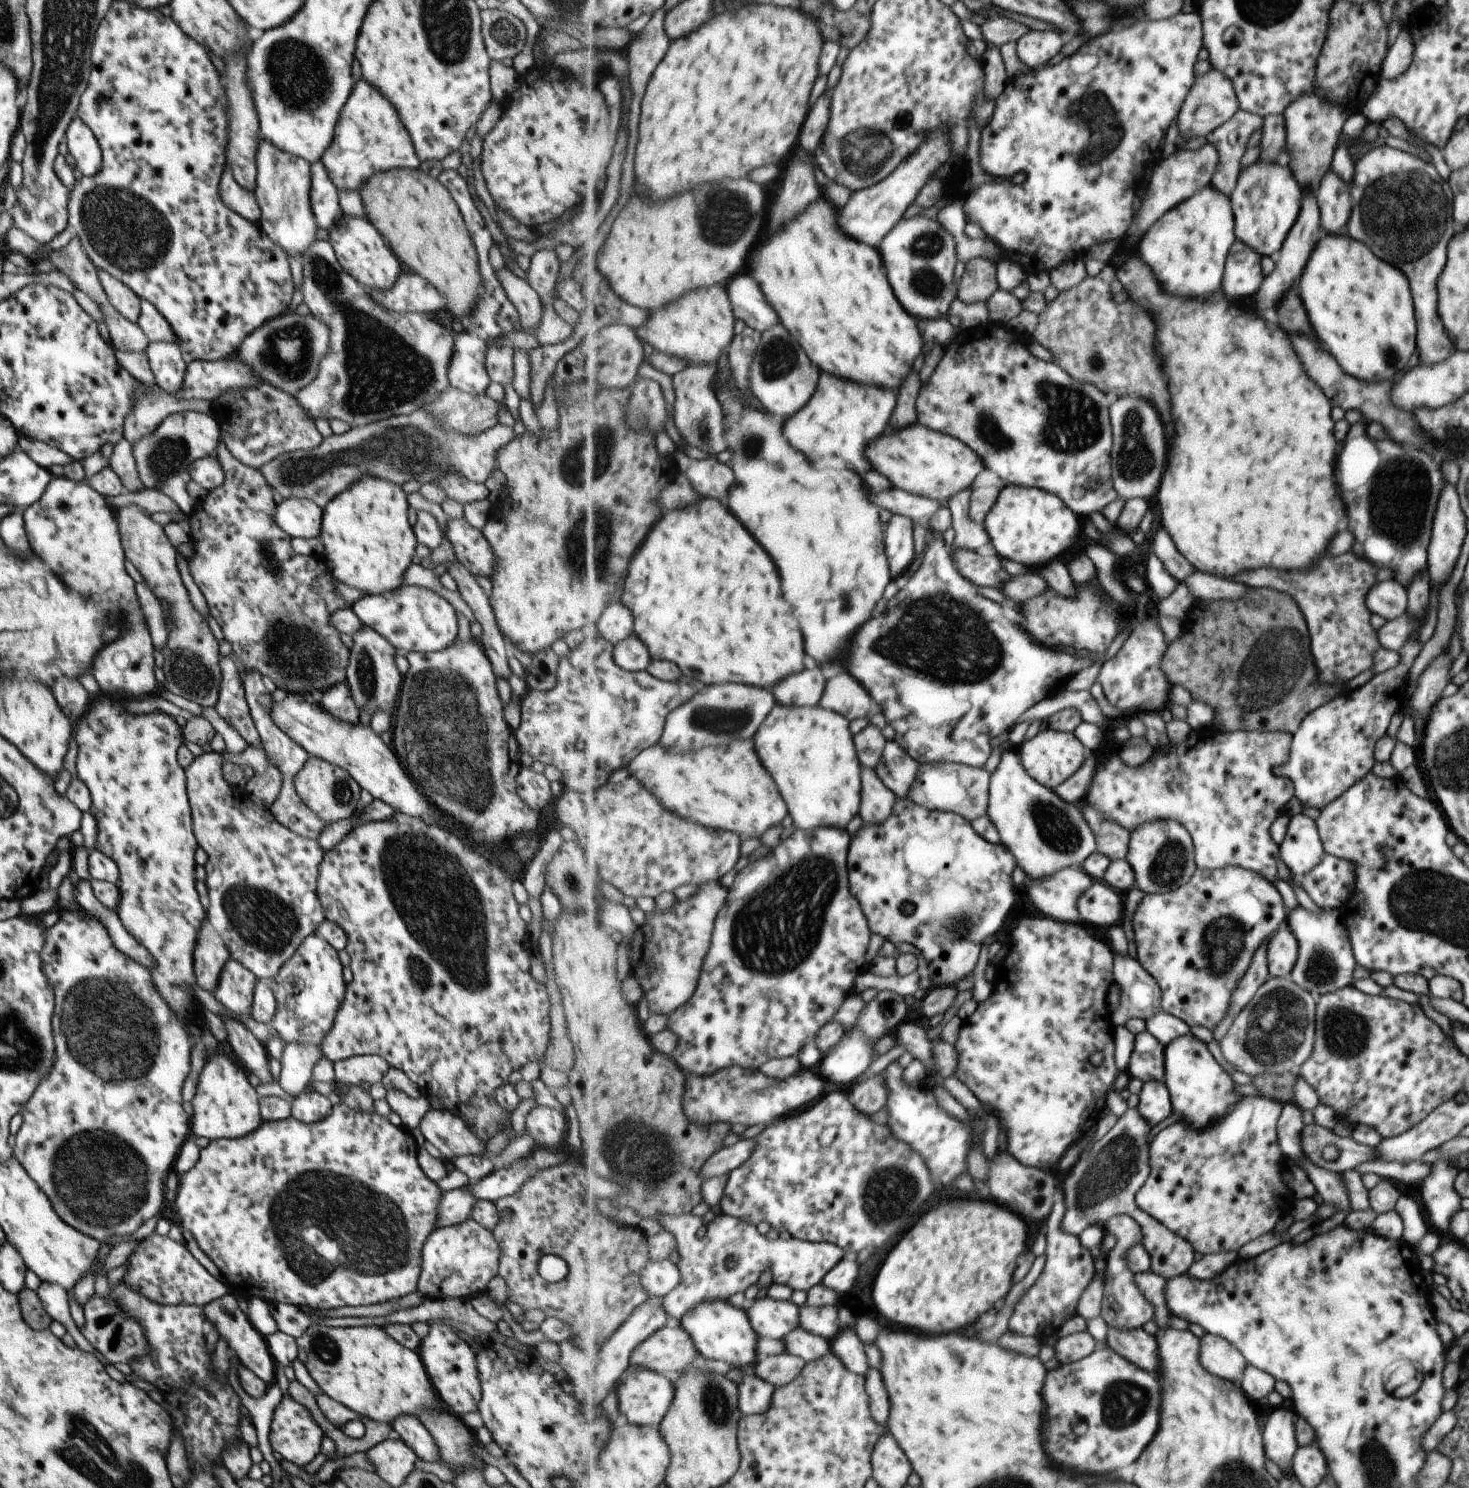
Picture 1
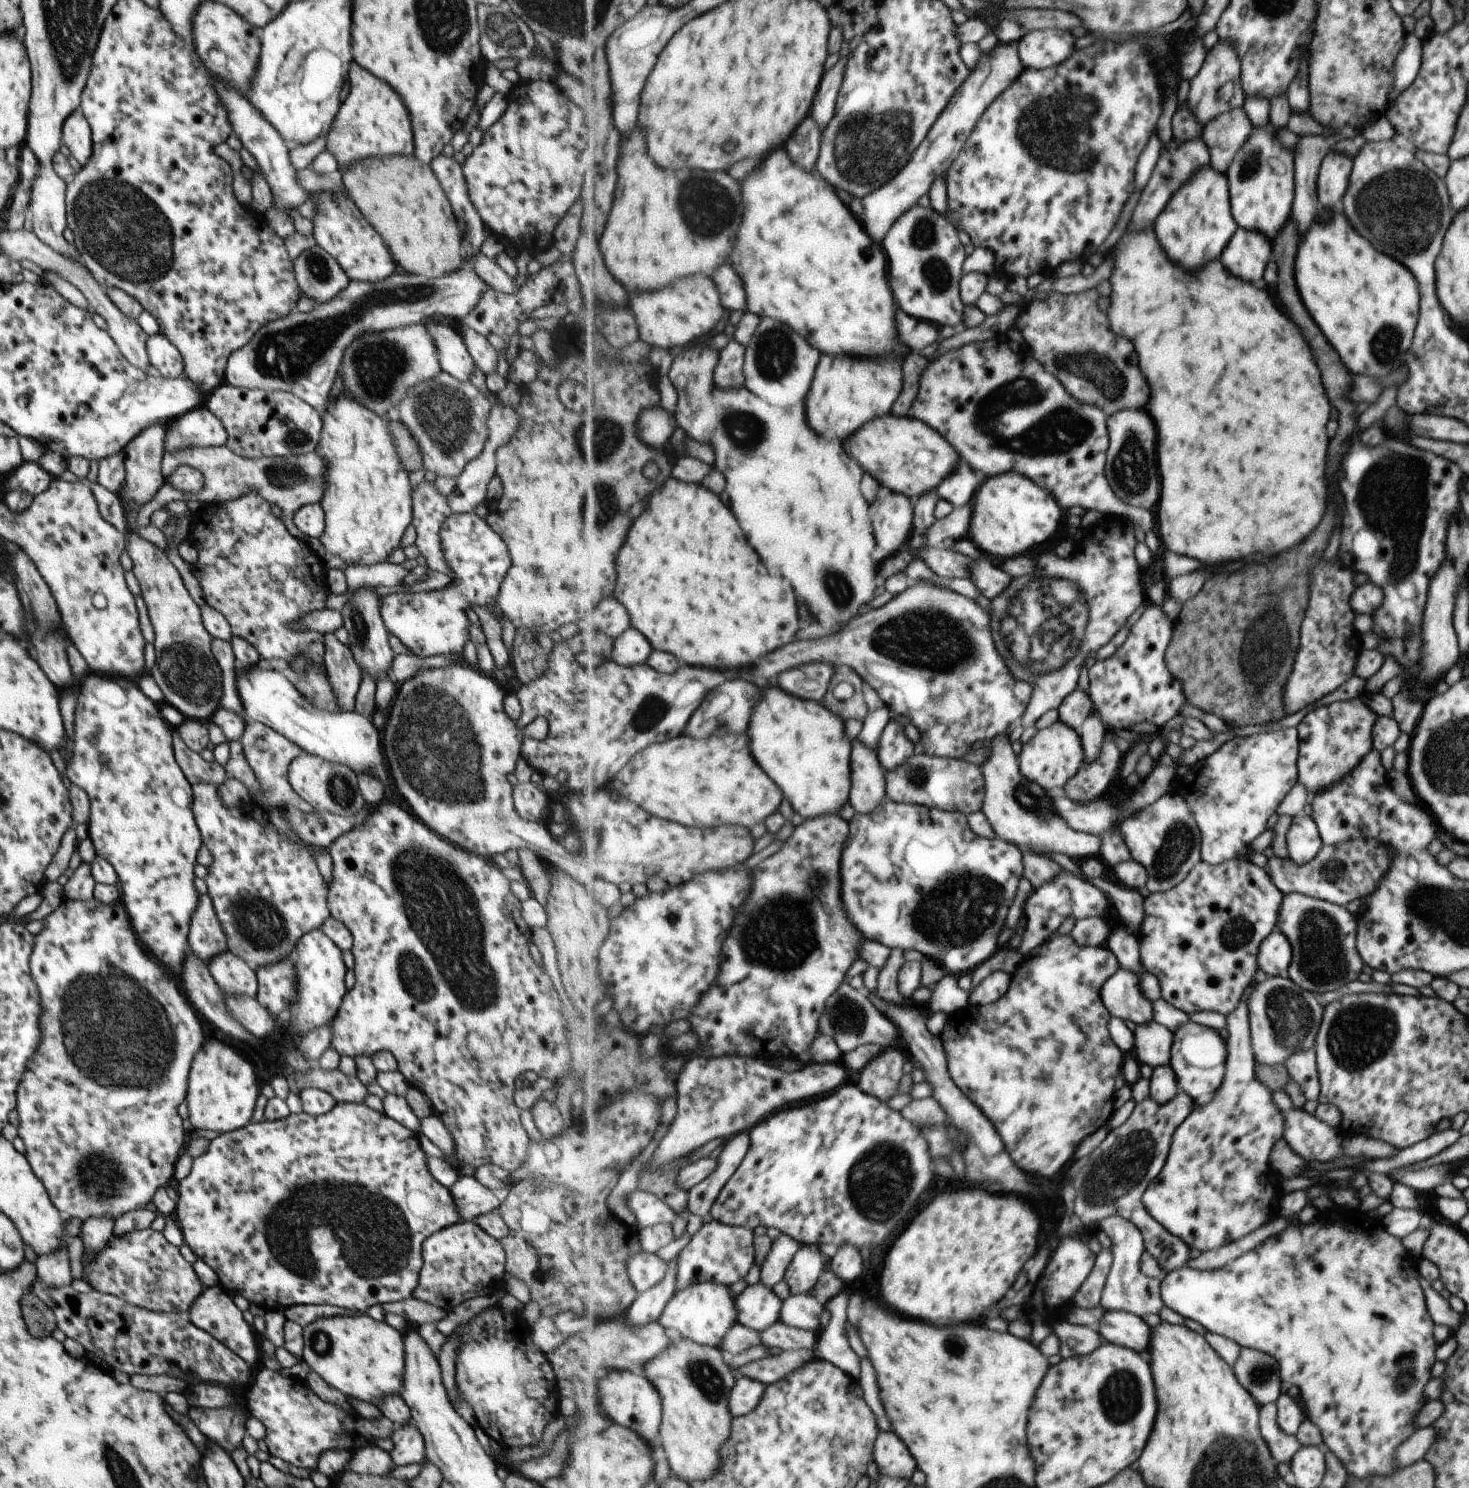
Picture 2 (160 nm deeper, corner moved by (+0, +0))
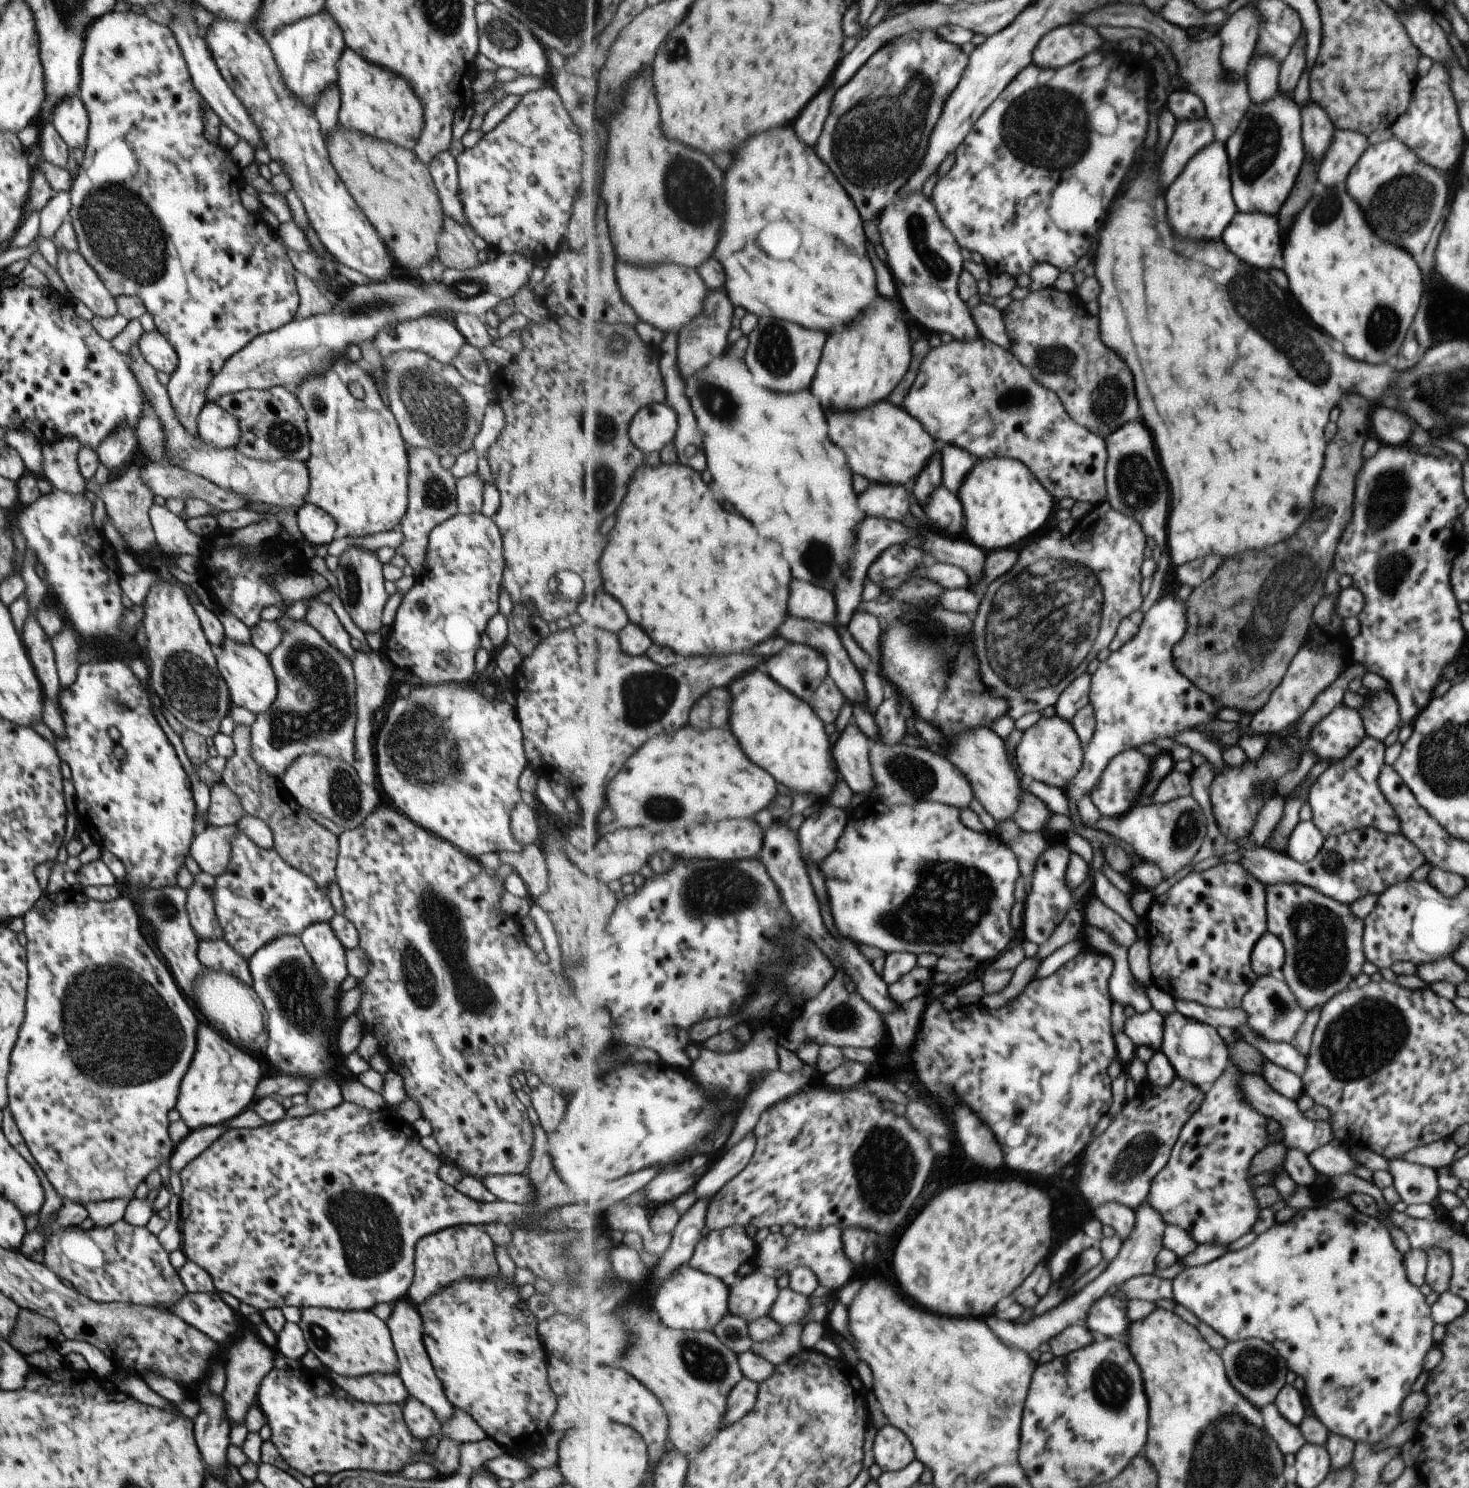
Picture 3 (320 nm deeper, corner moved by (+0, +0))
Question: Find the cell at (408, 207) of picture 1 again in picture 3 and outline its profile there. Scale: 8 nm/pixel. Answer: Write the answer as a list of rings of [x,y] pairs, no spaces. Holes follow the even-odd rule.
[[[337,125],[326,136],[324,147],[332,167],[346,186],[353,202],[376,230],[377,236],[389,250],[393,260],[401,266],[414,270],[433,259],[438,260],[436,242],[443,218],[442,208],[428,167],[415,156],[412,150],[409,152],[405,148],[399,148],[392,142],[379,140],[379,138],[365,138],[353,130],[341,130]],[[371,178],[375,178],[377,182],[375,188],[369,188],[369,182],[373,184]]]

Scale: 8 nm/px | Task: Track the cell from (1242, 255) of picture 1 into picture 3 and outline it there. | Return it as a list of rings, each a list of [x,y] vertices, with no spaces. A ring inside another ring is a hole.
[[[1238,212],[1225,229],[1223,240],[1245,262],[1269,269],[1271,260],[1281,249],[1281,226],[1275,216]]]

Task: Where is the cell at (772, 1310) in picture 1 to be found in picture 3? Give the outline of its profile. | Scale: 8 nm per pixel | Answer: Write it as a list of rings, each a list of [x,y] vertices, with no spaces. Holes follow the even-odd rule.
[[[756,1268],[730,1288],[730,1312],[750,1323],[771,1314],[780,1292],[775,1274]]]

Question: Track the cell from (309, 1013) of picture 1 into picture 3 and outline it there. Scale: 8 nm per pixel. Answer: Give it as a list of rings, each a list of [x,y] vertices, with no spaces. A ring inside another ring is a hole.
[[[328,922],[306,926],[298,935],[327,989],[339,994],[339,983],[347,975],[344,946]]]

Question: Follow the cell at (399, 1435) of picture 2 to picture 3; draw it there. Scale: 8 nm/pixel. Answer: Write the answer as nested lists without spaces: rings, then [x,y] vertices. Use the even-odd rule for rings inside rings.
[[[407,1397],[402,1404],[402,1415],[411,1434],[418,1439],[438,1436],[441,1421],[434,1417],[434,1412],[423,1406],[416,1398]]]

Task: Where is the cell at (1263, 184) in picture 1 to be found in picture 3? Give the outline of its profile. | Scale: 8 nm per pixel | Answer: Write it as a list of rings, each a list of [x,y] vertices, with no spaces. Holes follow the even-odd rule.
[[[1277,92],[1262,103],[1251,103],[1226,146],[1232,163],[1233,194],[1239,212],[1279,214],[1305,155],[1299,136],[1299,108],[1291,96]]]

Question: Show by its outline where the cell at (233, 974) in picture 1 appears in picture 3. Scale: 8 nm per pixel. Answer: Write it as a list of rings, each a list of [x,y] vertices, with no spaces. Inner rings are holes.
[[[222,938],[197,940],[196,957],[205,968],[225,971],[246,985],[251,984],[247,961],[235,952]]]

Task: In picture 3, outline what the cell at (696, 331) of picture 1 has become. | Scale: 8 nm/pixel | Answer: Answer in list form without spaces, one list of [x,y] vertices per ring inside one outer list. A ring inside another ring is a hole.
[[[616,258],[616,277],[623,298],[633,307],[640,320],[658,328],[664,335],[671,330],[679,332],[685,324],[703,312],[707,286],[695,268],[677,264],[641,268],[633,264],[629,266],[627,262]]]

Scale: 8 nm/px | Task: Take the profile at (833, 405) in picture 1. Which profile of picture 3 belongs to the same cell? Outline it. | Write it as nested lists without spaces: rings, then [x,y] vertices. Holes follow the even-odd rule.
[[[881,296],[873,310],[865,310],[861,322],[853,322],[853,326],[845,326],[845,330],[829,336],[821,370],[811,388],[825,410],[835,410],[835,406],[837,410],[861,410],[879,402],[879,398],[887,398],[907,374],[911,360],[913,352],[905,310],[899,300]]]

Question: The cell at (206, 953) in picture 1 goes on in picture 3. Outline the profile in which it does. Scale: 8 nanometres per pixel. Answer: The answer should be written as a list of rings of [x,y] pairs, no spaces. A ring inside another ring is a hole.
[[[200,871],[192,875],[192,883],[185,890],[185,908],[191,928],[198,940],[222,938],[222,930],[214,913],[213,889],[214,878]]]

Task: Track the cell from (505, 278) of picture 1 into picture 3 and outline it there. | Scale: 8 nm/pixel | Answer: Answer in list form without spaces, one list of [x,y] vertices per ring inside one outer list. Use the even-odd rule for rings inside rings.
[[[444,216],[437,235],[436,256],[445,269],[468,269],[478,265],[470,234],[452,217]]]

